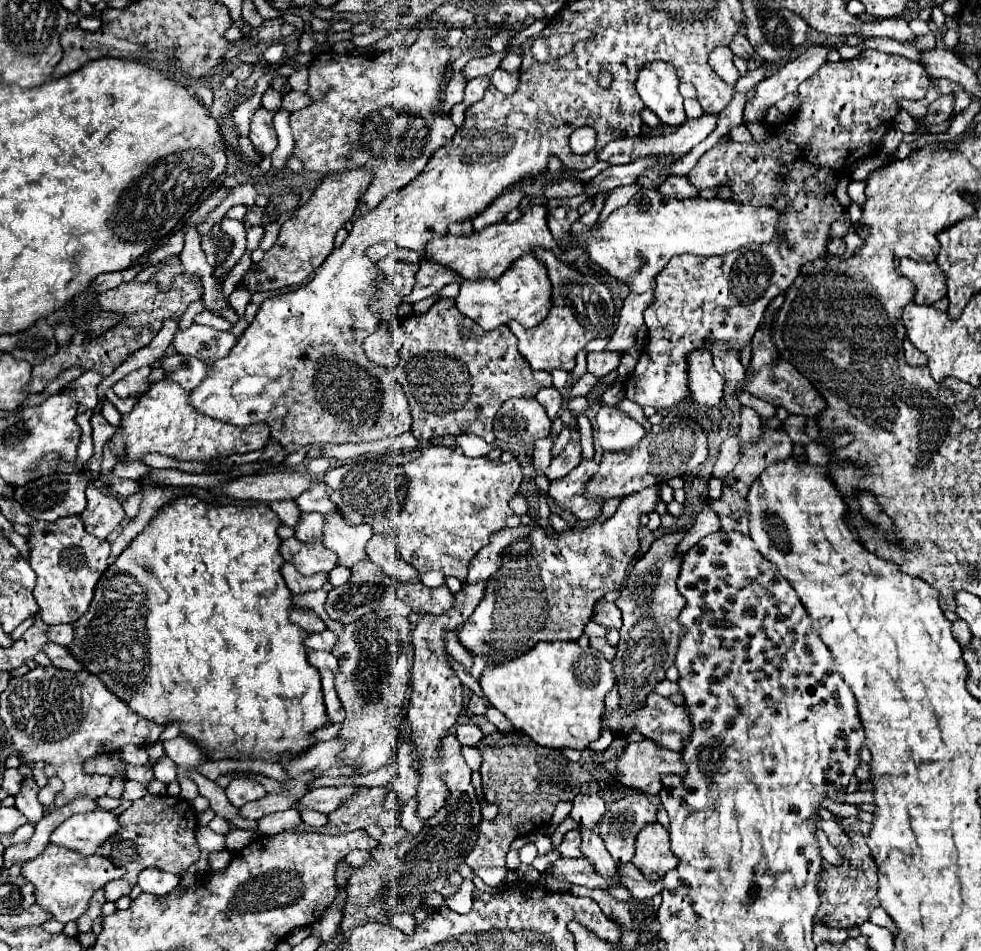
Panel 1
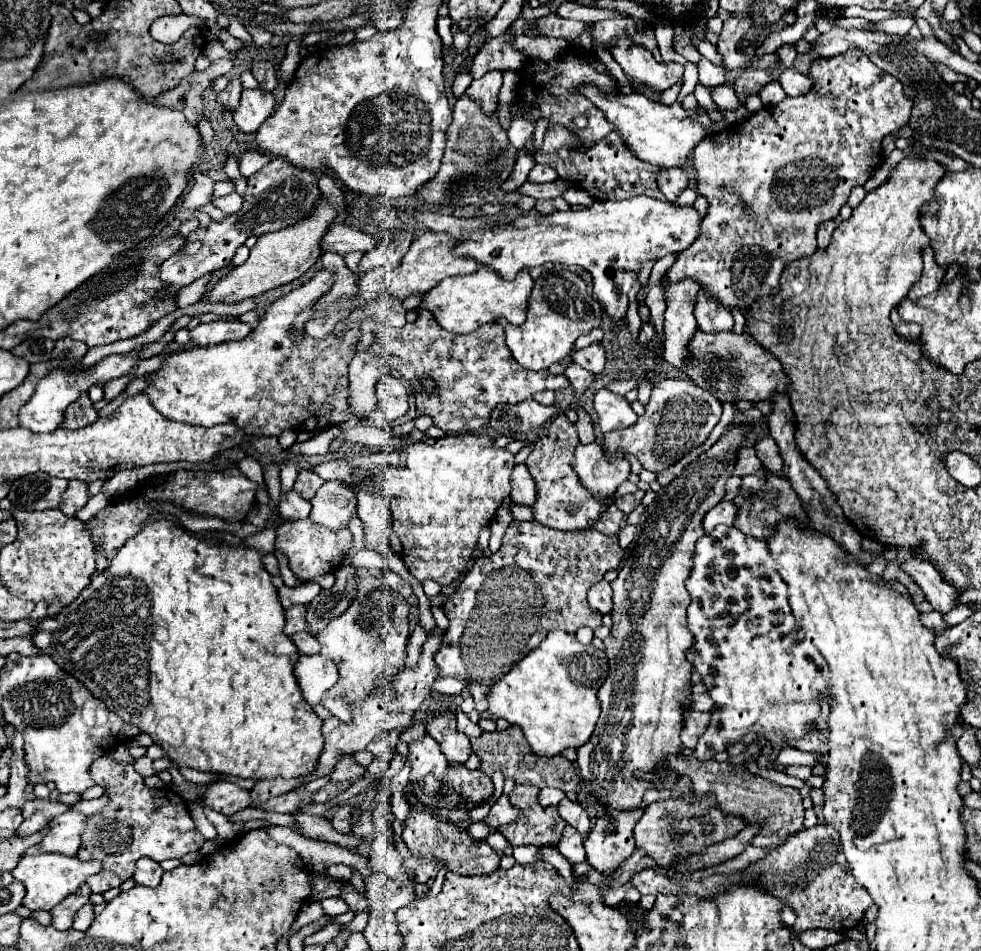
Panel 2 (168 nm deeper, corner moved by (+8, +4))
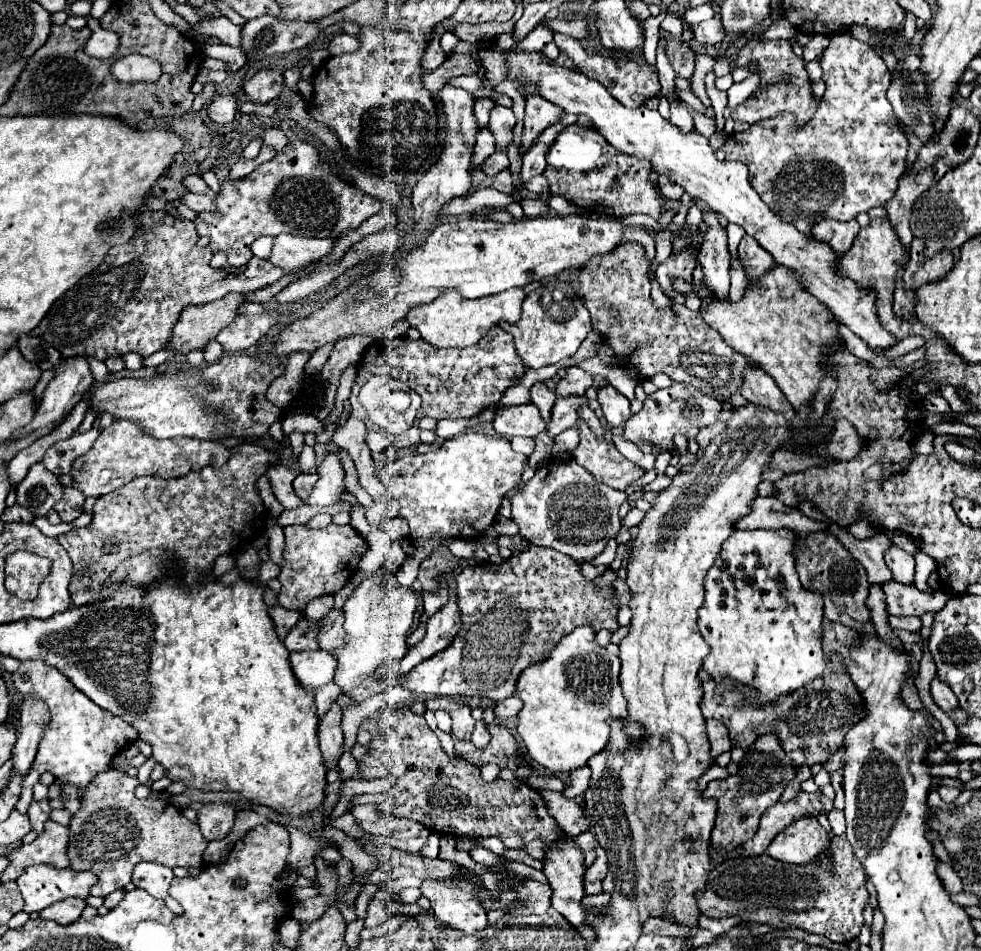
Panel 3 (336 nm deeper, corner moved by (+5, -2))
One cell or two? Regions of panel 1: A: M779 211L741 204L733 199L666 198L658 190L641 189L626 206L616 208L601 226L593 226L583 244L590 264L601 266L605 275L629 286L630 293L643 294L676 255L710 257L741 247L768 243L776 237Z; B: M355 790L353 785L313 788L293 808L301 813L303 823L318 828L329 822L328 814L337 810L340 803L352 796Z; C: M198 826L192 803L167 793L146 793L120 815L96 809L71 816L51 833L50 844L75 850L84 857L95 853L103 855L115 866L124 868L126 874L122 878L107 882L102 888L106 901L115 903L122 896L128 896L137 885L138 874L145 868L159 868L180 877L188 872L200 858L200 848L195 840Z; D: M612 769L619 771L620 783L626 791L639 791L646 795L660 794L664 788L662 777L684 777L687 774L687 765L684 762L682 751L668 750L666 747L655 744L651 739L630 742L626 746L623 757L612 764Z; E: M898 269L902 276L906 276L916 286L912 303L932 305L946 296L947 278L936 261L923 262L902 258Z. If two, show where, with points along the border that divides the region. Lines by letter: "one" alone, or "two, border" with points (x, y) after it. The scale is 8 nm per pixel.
A: one
B: two, border (297, 803), (305, 809), (315, 809), (327, 815)
C: two, border (117, 815), (118, 828), (96, 852)
D: one
E: one

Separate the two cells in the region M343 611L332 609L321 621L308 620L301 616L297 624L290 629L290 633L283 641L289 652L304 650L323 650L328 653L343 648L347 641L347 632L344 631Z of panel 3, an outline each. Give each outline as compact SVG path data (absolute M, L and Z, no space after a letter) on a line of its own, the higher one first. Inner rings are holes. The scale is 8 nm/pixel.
M332 609L324 618L321 618L322 627L318 633L319 650L335 652L335 649L343 648L347 641L347 632L344 631L343 611Z
M301 616L301 620L290 629L290 633L283 641L284 647L289 652L319 650L318 633L321 628L321 621L308 620L306 616Z

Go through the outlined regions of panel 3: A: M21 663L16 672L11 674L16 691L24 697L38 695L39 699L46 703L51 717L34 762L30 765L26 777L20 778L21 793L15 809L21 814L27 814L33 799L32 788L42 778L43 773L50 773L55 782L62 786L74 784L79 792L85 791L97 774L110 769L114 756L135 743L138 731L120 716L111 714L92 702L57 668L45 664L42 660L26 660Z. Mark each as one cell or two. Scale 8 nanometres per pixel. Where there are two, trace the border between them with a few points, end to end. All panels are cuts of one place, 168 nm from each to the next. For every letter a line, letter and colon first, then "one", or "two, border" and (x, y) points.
A: one

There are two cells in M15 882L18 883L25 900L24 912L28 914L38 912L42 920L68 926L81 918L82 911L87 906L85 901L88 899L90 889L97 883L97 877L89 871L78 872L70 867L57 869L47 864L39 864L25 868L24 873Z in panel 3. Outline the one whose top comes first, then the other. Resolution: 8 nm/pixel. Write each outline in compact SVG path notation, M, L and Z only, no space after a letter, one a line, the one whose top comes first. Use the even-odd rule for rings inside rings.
M47 864L25 868L15 881L18 883L25 905L24 912L42 912L66 898L88 899L90 889L97 883L94 873L78 872L66 867L57 869Z
M66 898L58 903L52 904L49 908L44 908L39 917L42 920L54 921L61 926L73 924L75 920L81 918L82 911L87 906L85 900L79 898Z

